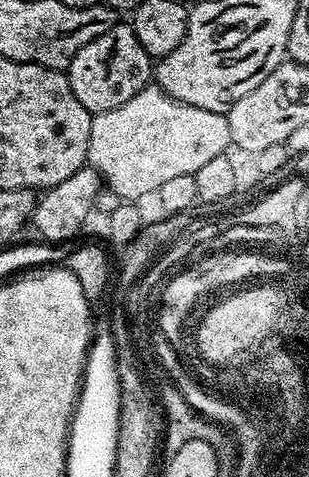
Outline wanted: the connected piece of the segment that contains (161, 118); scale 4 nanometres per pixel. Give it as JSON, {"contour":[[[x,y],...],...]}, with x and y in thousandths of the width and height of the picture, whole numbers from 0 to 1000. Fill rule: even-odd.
{"contour":[[[479,180],[430,197],[405,222],[379,222],[379,231],[340,231],[298,249],[282,331],[291,350],[320,363],[330,384],[356,400],[401,421],[430,423],[450,407],[508,400],[540,377],[586,365],[628,369],[650,348],[663,348],[663,340],[725,325],[744,302],[741,256],[725,237],[650,231],[638,222],[573,214],[508,180]]]}

